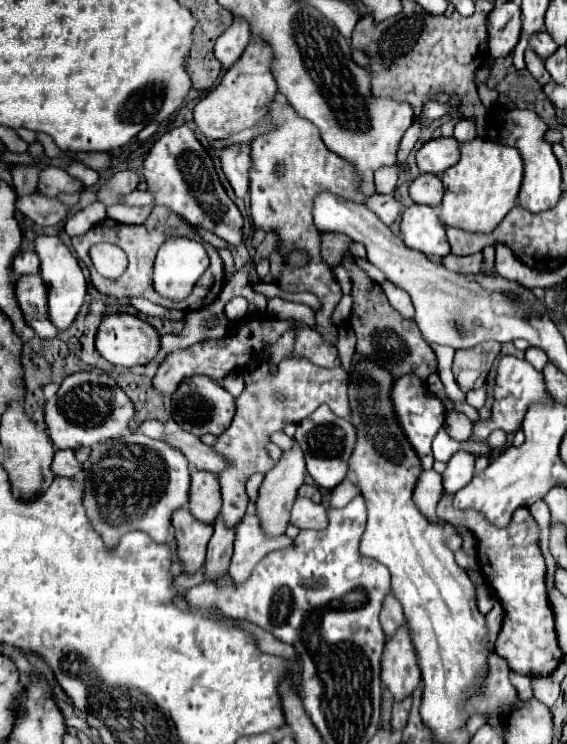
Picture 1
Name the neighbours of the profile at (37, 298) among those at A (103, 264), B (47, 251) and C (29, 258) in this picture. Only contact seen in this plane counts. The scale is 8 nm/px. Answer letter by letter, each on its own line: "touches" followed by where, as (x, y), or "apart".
A: apart
B: touches (47, 304)
C: touches (28, 273)

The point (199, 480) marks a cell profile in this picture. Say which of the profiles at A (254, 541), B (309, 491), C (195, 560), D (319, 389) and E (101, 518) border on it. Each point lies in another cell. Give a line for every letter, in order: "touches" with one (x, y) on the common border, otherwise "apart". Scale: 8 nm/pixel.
A: apart
B: apart
C: touches (197, 518)
D: touches (220, 494)
E: touches (189, 486)

